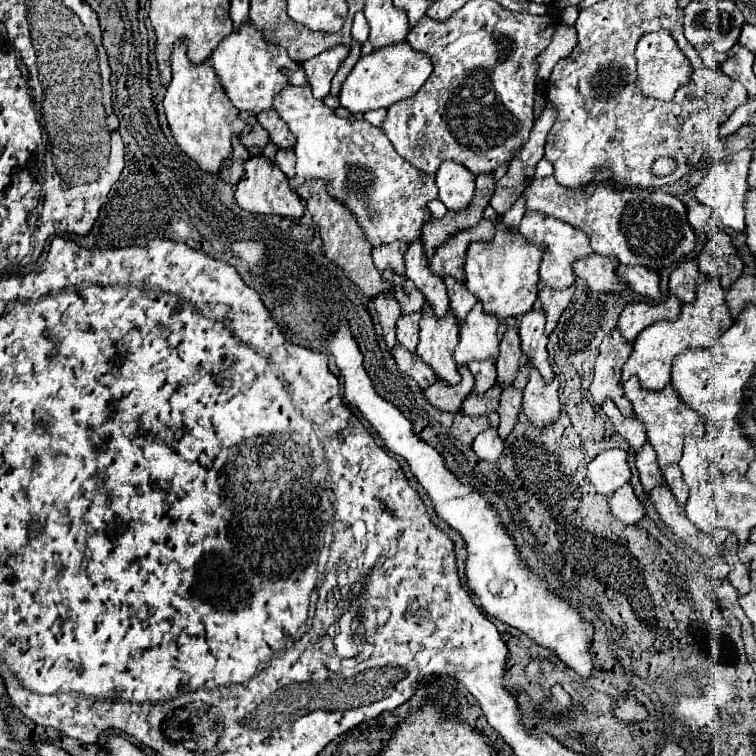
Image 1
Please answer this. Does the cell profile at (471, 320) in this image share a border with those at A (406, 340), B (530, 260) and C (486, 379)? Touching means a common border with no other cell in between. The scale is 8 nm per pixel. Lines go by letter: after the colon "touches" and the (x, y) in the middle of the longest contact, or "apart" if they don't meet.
A: apart
B: touches (487, 312)
C: touches (480, 360)

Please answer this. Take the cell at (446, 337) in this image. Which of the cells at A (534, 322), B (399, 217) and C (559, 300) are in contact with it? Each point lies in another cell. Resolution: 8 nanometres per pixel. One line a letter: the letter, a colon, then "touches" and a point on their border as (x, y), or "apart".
A: apart
B: apart
C: apart

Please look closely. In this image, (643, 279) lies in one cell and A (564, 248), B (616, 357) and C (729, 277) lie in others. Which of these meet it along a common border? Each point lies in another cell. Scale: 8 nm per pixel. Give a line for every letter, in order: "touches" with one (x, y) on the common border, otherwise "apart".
A: apart
B: apart
C: apart

